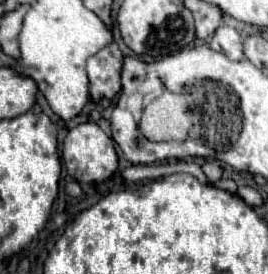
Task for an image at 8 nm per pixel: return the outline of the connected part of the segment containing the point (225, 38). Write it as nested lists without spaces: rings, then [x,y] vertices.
[[[218,27],[212,41],[210,41],[210,47],[218,53],[224,53],[228,59],[232,61],[242,61],[244,59],[244,53],[242,53],[242,37],[238,35],[236,29],[232,27]]]

